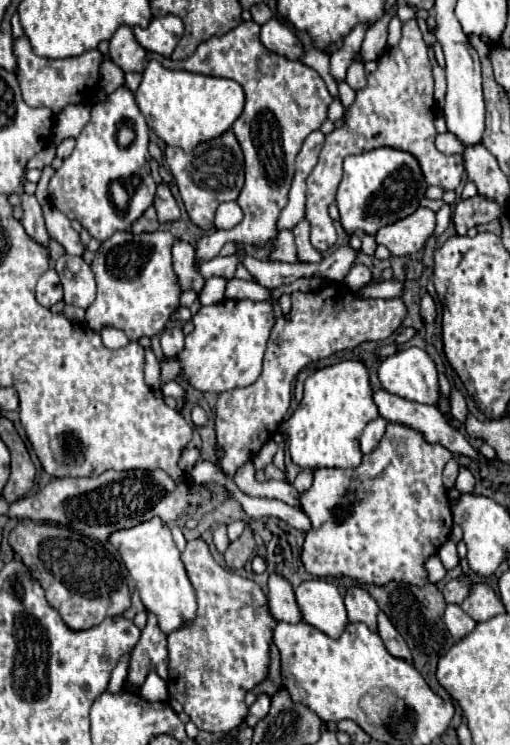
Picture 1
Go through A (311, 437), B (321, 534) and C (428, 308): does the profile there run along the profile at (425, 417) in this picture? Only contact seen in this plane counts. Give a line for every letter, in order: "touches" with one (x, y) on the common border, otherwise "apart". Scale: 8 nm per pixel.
A: touches (375, 403)
B: touches (422, 436)
C: apart

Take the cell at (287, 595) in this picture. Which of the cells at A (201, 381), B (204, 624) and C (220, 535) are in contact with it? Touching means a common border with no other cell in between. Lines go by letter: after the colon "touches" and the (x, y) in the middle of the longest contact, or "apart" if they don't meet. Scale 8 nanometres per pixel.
A: apart
B: touches (269, 610)
C: apart

